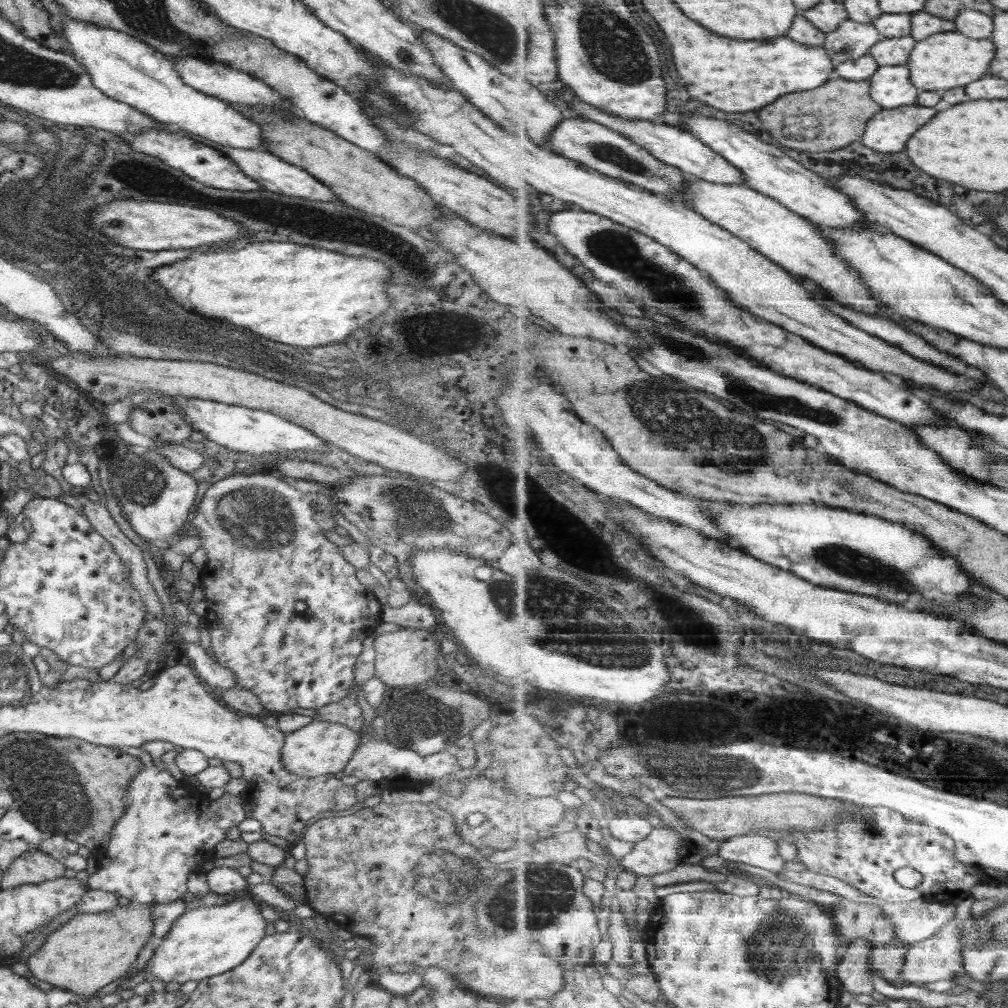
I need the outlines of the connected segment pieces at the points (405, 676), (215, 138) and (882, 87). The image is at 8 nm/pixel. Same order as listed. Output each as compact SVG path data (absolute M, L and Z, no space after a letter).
M404 629L396 632L388 632L372 638L368 646L373 646L374 660L373 668L378 677L390 691L396 688L408 686L424 686L438 679L441 674L439 666L436 664L436 656L440 652L437 637L433 630Z
M71 17L64 21L62 35L70 43L76 62L90 73L96 89L114 100L125 102L157 121L188 131L203 142L228 145L235 149L268 150L256 122L234 110L224 100L187 86L174 69L174 61L138 38Z
M909 65L881 66L870 80L873 82L871 94L874 101L882 103L886 109L914 105L921 96L918 86L913 83L913 73Z

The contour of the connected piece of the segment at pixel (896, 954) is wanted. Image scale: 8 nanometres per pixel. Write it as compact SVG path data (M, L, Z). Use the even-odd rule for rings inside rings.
M901 941L890 945L872 946L872 971L882 978L886 977L893 982L899 982L906 968L906 956L910 948L912 944Z

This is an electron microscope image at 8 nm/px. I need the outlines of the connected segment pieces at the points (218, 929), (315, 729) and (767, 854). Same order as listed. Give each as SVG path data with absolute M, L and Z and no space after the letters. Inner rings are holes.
M257 899L231 900L222 906L194 908L184 912L162 939L157 939L154 954L148 961L148 980L160 978L183 984L188 980L200 982L232 970L250 956L258 942L266 936L267 920L260 913Z
M313 720L294 732L285 733L284 747L281 751L283 766L291 774L314 778L324 775L336 775L350 763L360 742L360 733L346 725L334 722Z
M752 833L738 836L721 844L719 856L733 862L742 862L782 873L786 860L780 855L780 842L770 836Z

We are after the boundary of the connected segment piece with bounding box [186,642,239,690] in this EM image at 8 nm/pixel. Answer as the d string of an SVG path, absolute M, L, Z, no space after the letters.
M189 642L186 650L186 656L190 658L191 662L190 667L208 688L224 690L239 686L234 672L220 666L200 643Z

